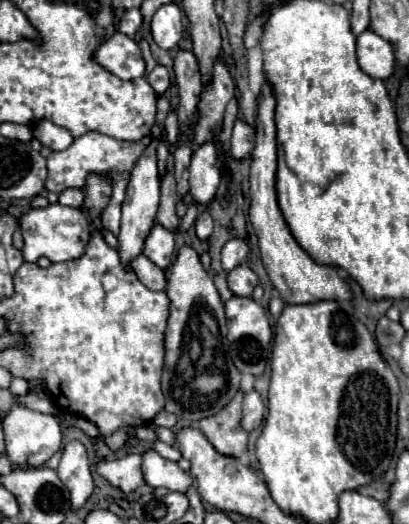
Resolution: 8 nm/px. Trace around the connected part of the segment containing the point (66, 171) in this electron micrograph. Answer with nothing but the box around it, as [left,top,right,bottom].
[46,131,152,235]

